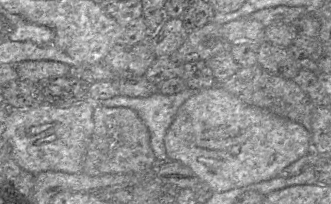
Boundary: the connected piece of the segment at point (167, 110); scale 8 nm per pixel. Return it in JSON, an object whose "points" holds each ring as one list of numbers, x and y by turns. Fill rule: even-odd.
{"points":[[195,89,166,95,157,91,148,97,128,97,117,95,101,101,106,107,127,107,134,110,146,125,150,135,150,146,157,163,167,160,164,138,172,124,179,107,194,93]]}

